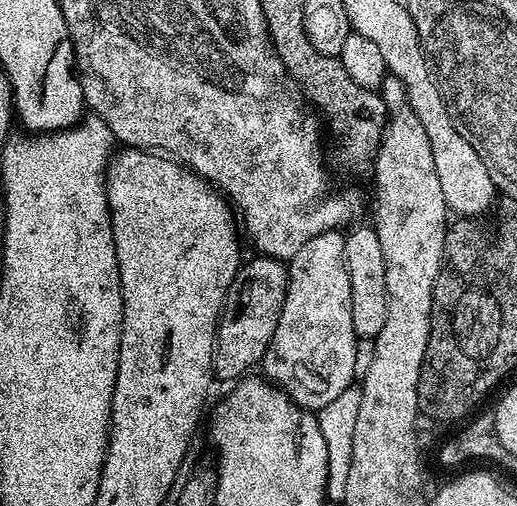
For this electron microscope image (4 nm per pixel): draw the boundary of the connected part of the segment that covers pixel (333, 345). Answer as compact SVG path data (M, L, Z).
M341 230L325 231L312 237L312 241L308 241L308 245L302 246L300 253L288 261L290 280L284 309L280 313L280 321L276 321L276 333L272 333L272 341L260 364L261 374L305 411L321 411L328 401L340 397L340 393L351 387L356 379L356 349L360 337L352 329L352 285L348 281L345 244L346 235Z

